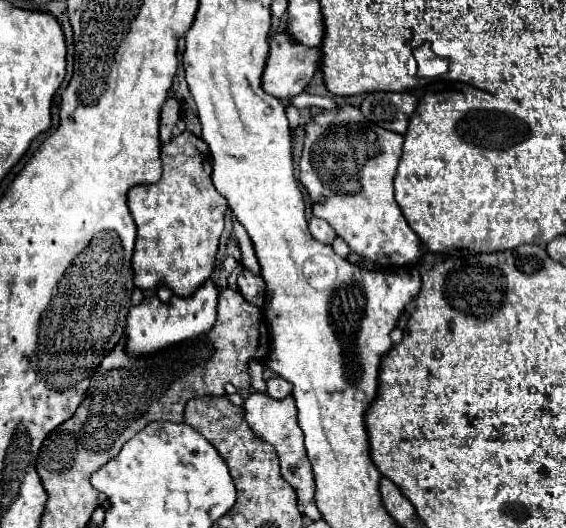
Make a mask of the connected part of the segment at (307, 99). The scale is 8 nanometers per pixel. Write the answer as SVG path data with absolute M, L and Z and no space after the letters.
M299 94L295 98L291 98L289 102L293 102L299 110L301 108L335 108L337 104L331 100L331 98L325 98L325 96L313 96L313 94Z

